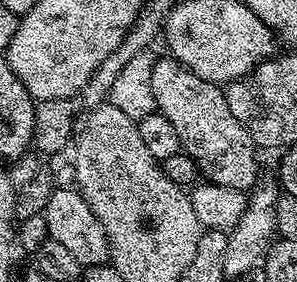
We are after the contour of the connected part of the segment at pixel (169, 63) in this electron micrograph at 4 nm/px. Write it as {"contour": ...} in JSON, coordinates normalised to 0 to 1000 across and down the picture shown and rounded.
{"contour":[[[579,199],[535,202],[512,248],[512,330],[525,390],[593,454],[613,500],[613,532],[650,560],[670,621],[694,645],[724,645],[754,667],[842,681],[872,656],[869,546],[835,454],[781,411],[758,316],[737,294],[673,284],[660,255],[609,234]]]}

